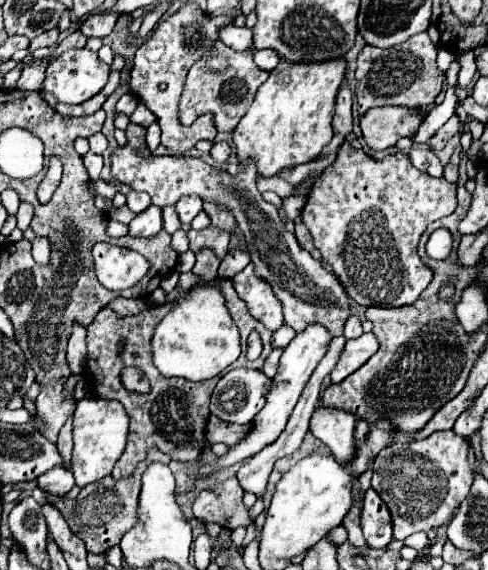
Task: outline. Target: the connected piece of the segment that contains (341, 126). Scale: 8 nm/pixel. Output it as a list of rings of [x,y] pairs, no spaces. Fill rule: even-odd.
[[[341,85],[339,93],[337,93],[337,101],[335,101],[335,115],[333,115],[333,139],[331,143],[327,143],[327,147],[323,147],[323,155],[337,151],[343,141],[345,135],[351,133],[351,91],[347,85]]]

